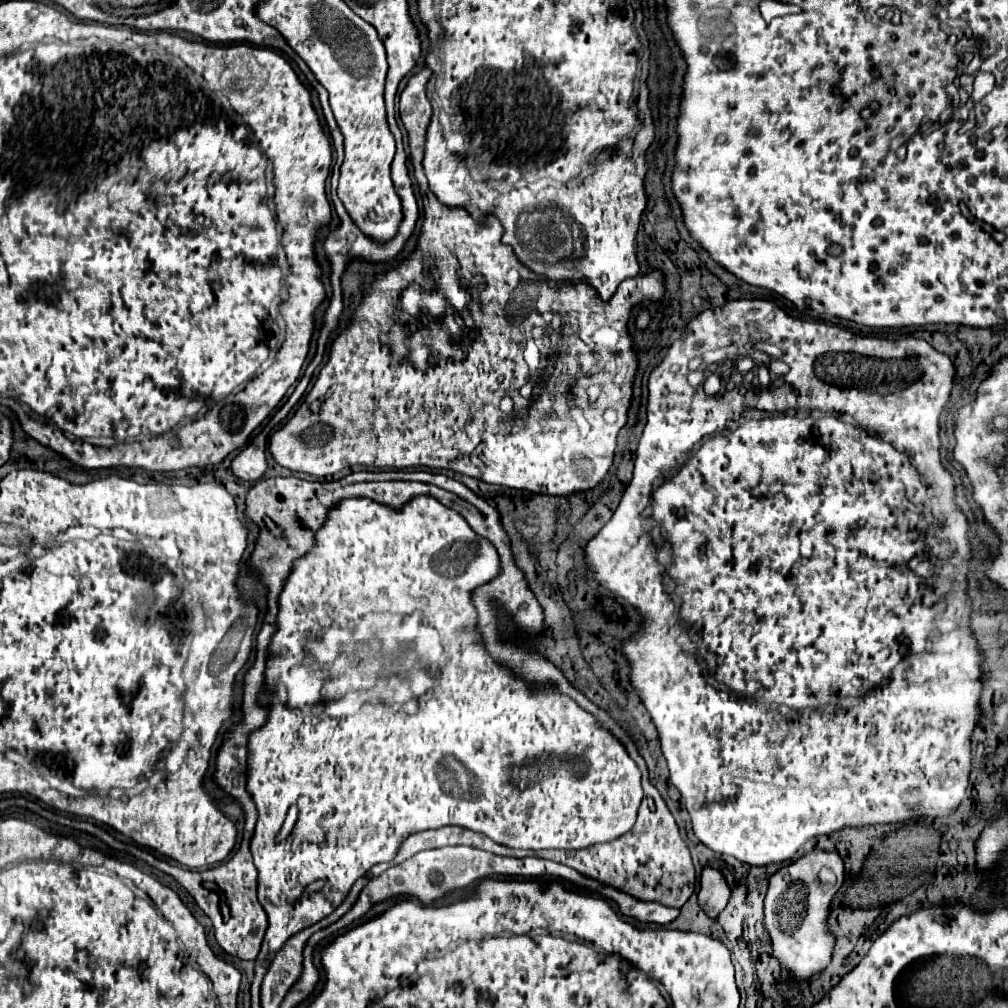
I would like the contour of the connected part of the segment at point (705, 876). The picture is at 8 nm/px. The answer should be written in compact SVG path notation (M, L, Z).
M703 867L701 879L699 879L699 905L701 909L715 919L729 903L731 899L731 887L725 881L723 873L715 867Z

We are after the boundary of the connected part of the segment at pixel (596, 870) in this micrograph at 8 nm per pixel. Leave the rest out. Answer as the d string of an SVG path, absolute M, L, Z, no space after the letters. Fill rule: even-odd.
M653 807L653 819L645 821L639 819L631 833L625 833L615 841L591 845L591 849L579 851L537 851L537 857L569 865L583 875L607 881L607 885L615 885L617 889L623 889L633 897L645 901L659 901L667 907L683 907L695 887L695 869L689 849L681 839L679 827L667 807Z

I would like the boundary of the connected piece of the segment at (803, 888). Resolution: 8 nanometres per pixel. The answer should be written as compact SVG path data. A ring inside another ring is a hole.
M813 849L811 853L807 853L805 857L797 859L795 863L781 867L769 879L769 891L767 891L767 897L765 897L765 927L767 927L771 943L773 943L773 957L781 965L781 979L779 979L779 983L809 981L813 975L819 975L831 963L837 939L829 931L827 919L829 919L831 901L833 901L835 893L841 889L841 885L843 885L843 861L841 861L841 857L837 853L825 853L821 849ZM821 869L829 869L837 877L837 885L829 893L823 893L821 887L819 887L819 871Z

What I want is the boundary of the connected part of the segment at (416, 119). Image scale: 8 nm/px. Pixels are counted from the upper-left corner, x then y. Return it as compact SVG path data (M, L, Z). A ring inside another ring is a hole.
M421 69L415 73L405 91L401 93L399 101L399 115L409 135L409 149L411 149L411 163L421 173L421 161L425 153L425 137L427 137L427 125L431 121L431 103L427 99L427 83L431 79L431 69Z

